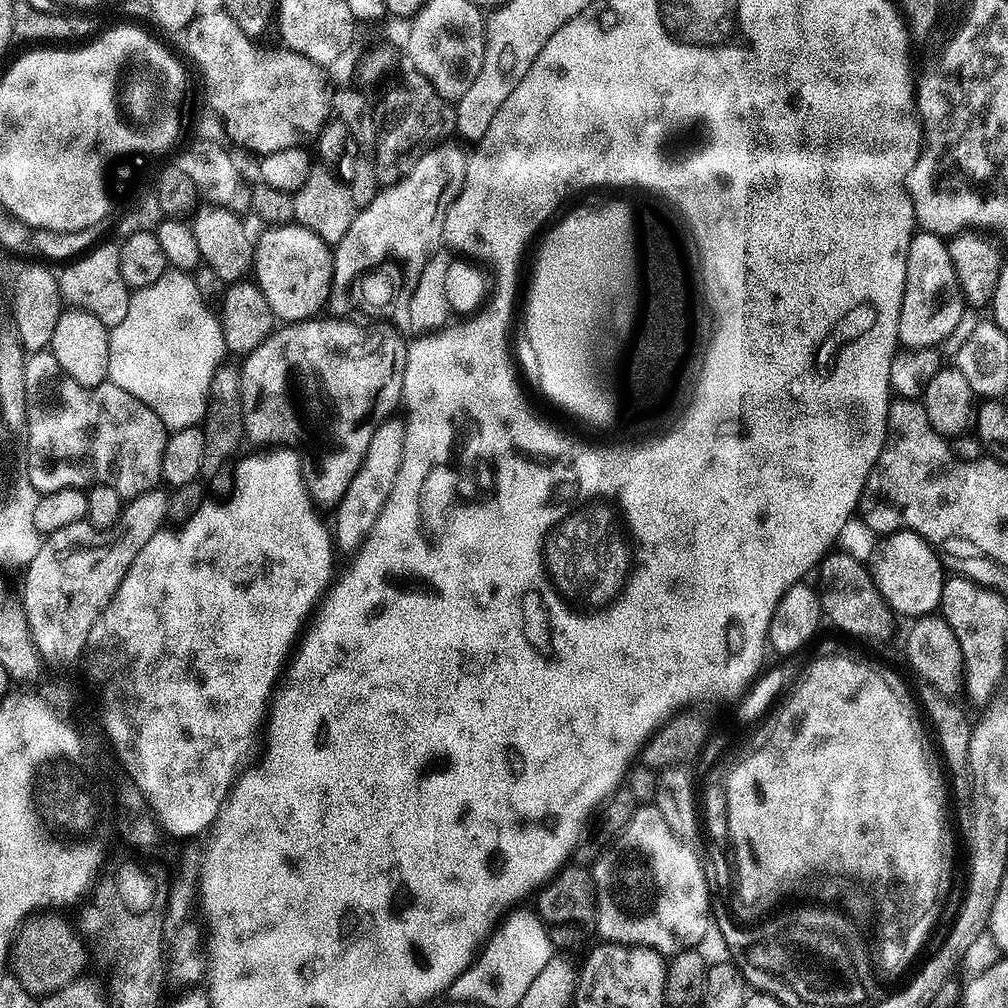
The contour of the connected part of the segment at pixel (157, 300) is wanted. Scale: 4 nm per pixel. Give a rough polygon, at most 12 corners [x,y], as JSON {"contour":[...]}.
{"contour":[[189,273],[129,295],[108,380],[172,432],[226,360]]}

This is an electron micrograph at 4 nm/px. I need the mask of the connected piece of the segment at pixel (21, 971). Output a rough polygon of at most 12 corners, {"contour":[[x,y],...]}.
{"contour":[[60,914],[29,915],[10,972],[43,998],[81,975],[86,948]]}

